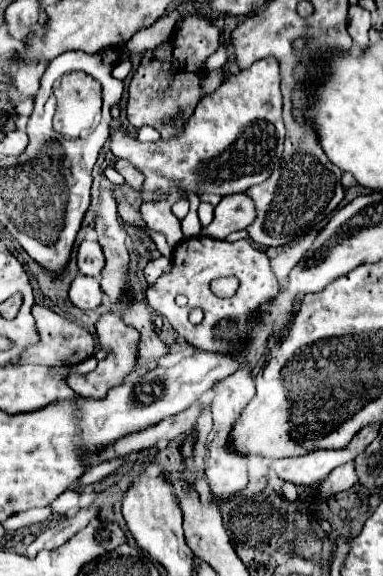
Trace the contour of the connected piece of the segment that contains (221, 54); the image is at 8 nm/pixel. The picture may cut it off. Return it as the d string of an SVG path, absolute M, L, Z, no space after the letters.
M222 44L222 46L214 52L214 56L208 58L208 62L206 62L206 70L222 68L222 66L226 64L226 60L228 60L228 44Z

